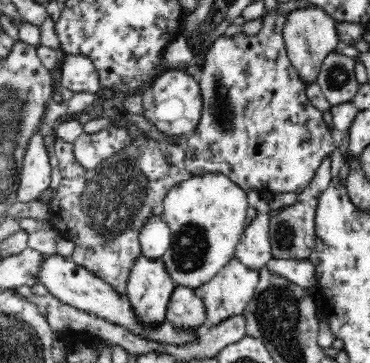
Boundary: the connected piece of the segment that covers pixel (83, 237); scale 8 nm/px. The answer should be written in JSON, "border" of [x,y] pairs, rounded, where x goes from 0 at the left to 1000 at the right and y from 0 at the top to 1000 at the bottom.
{"border":[[[265,322],[224,342],[224,355],[227,364],[249,369],[305,344],[343,364],[343,402],[308,421],[303,433],[284,435],[254,468],[232,466],[211,444],[197,394],[149,380],[146,419],[159,446],[165,499],[130,562],[130,606],[149,634],[200,667],[203,683],[189,716],[286,769],[322,802],[341,804],[357,730],[384,697],[378,634],[389,628],[400,601],[435,595],[443,543],[481,501],[470,501],[459,479],[468,452],[449,435],[446,413],[438,413],[432,394],[400,377],[368,342],[324,342],[314,331],[303,333],[303,325]]]}

